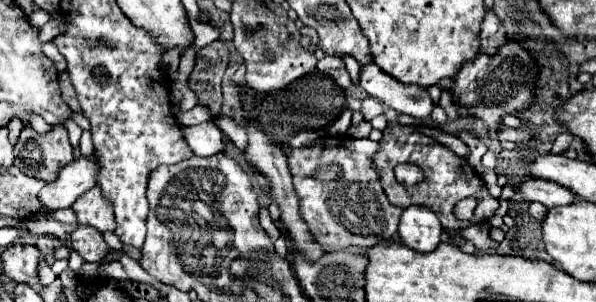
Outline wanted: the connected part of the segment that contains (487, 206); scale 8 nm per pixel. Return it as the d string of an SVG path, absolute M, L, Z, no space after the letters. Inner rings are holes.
M478 200L478 206L476 206L476 212L474 212L474 224L478 222L484 222L488 220L496 210L498 210L498 200Z

